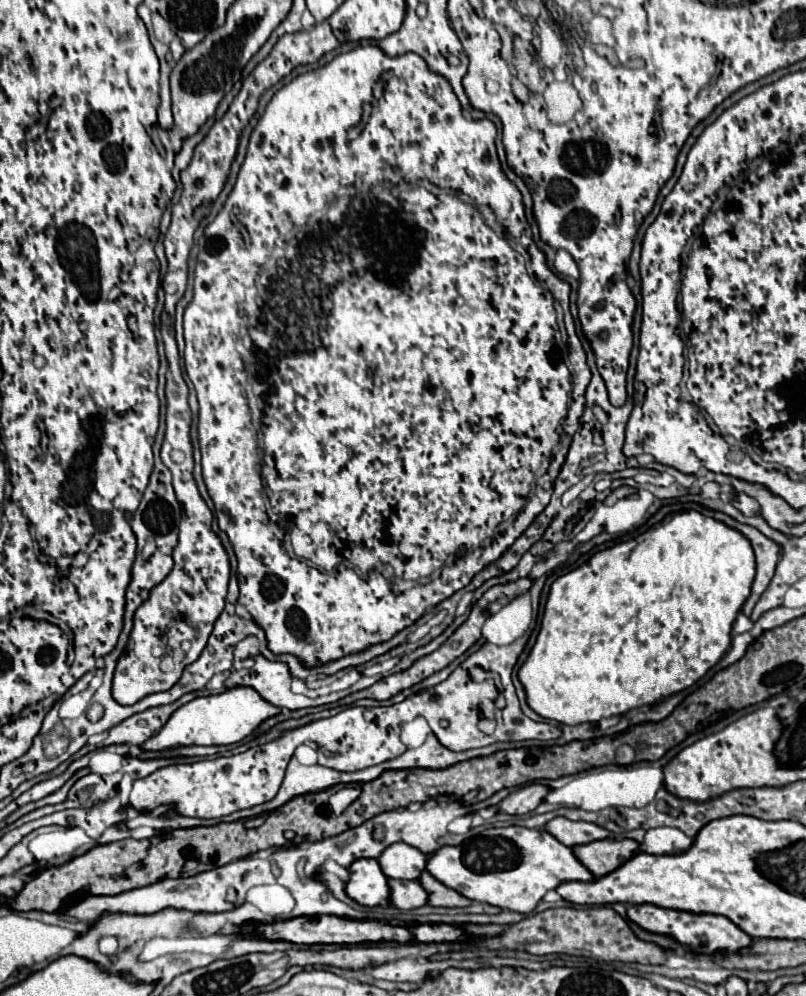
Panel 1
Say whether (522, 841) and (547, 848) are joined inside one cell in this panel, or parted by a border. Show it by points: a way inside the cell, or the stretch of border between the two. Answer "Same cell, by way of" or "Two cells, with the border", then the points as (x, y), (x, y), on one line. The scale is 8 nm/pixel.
Same cell, by way of (534, 849)

